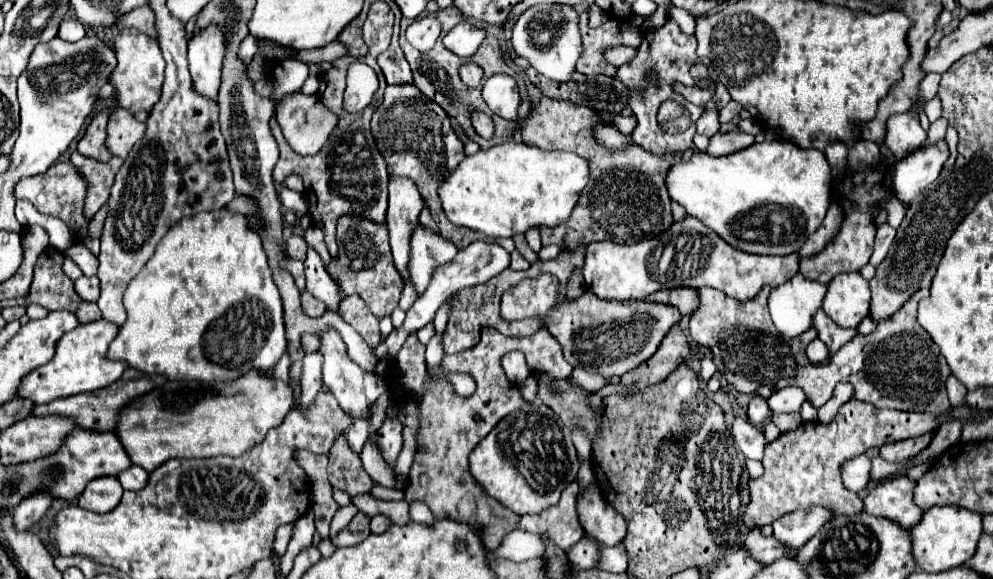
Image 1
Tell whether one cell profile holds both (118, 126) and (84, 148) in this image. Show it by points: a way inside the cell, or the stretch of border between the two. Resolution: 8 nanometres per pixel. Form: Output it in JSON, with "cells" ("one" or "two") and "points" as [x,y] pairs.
{"cells":"two","points":[[112,107],[112,113],[109,115],[106,126],[107,136],[105,141],[105,145],[112,157]]}

